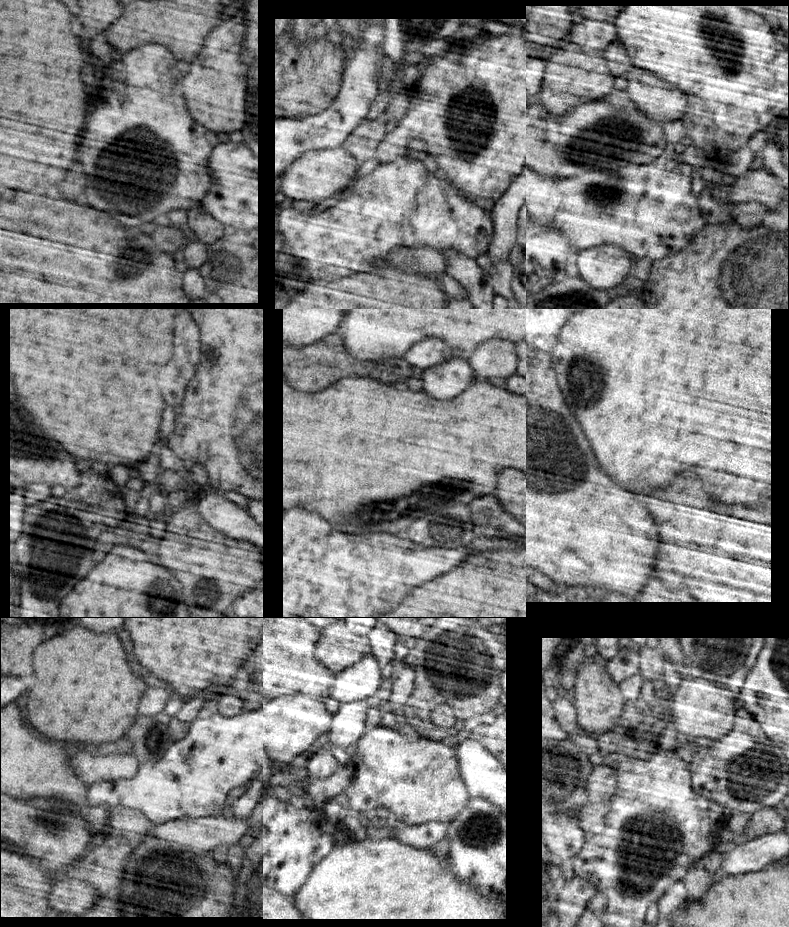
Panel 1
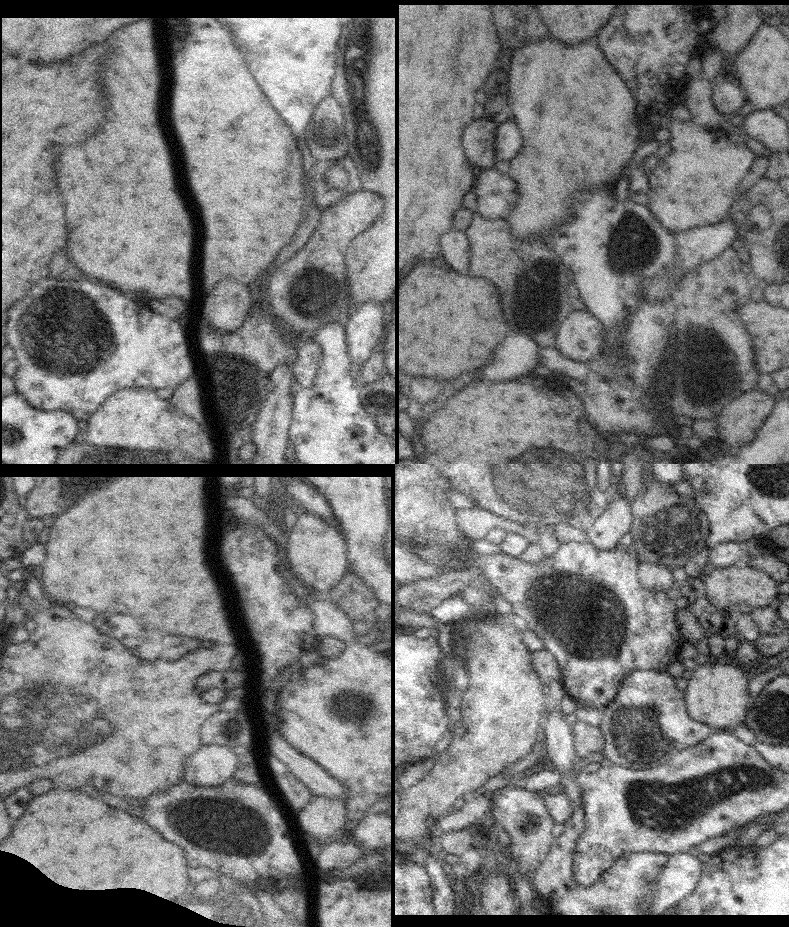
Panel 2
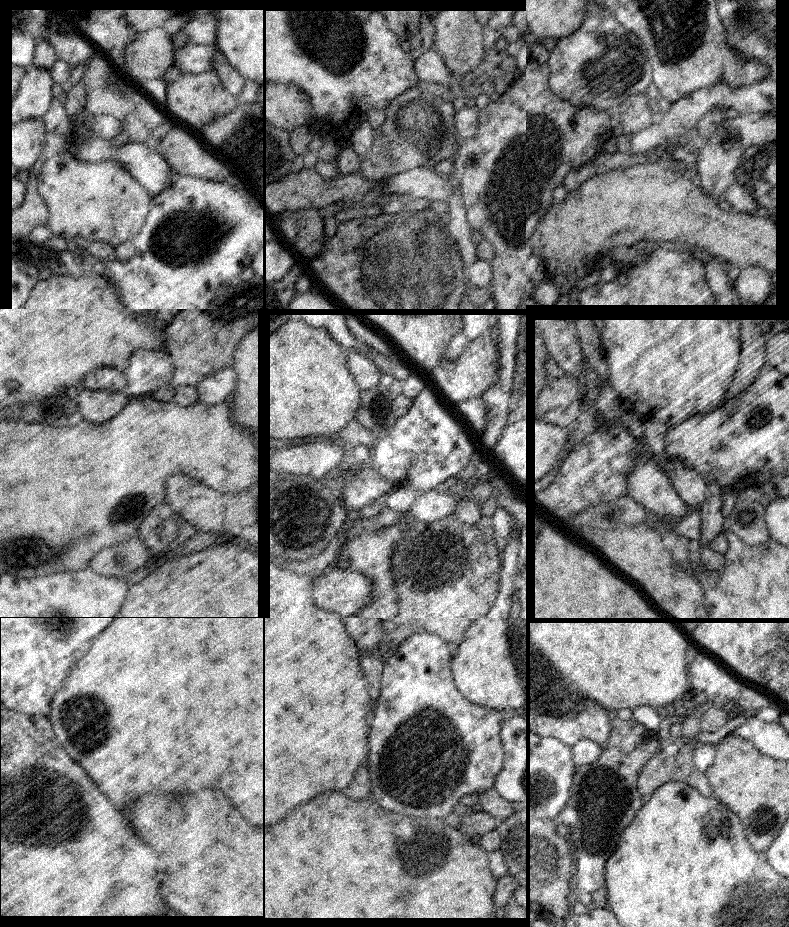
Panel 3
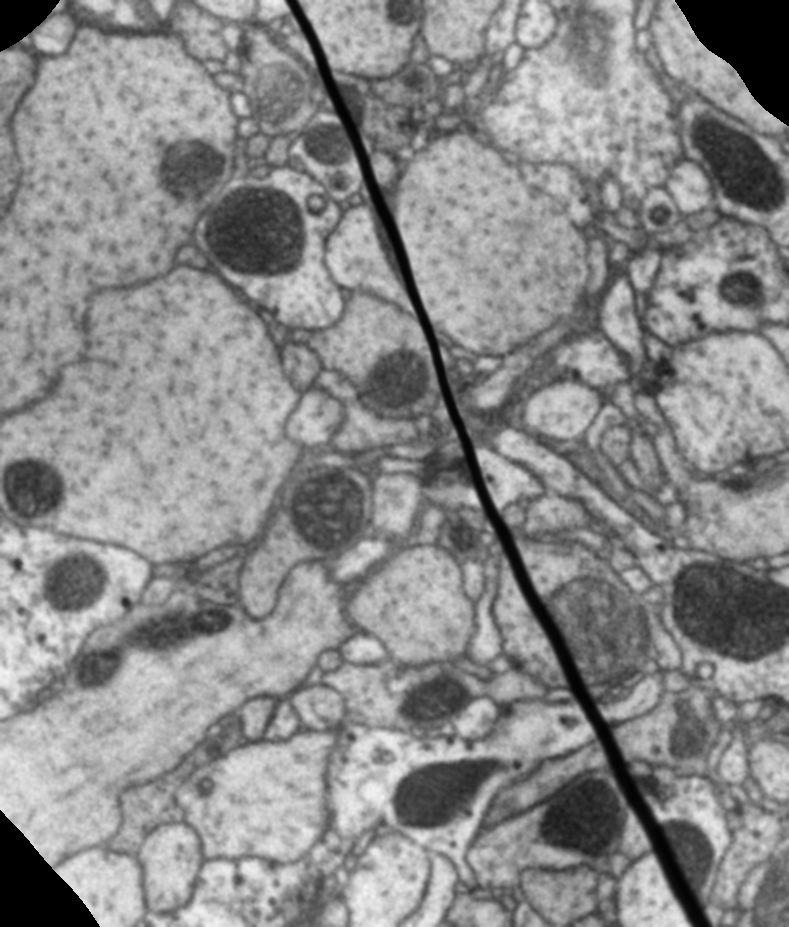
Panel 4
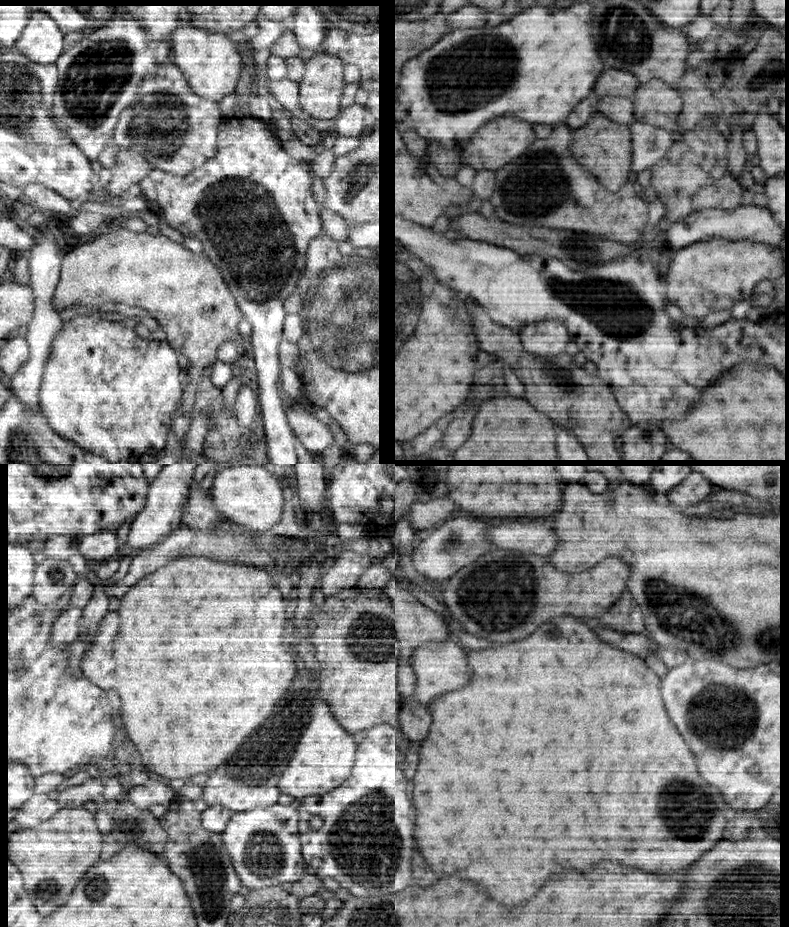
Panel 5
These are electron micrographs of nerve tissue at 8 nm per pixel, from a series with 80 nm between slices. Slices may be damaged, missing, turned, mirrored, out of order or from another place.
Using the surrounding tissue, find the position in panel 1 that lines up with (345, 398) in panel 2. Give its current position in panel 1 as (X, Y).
(157, 772)

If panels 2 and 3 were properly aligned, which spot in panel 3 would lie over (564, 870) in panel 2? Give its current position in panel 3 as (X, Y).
(762, 91)

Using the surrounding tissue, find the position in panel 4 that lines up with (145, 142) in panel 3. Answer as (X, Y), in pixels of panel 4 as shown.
(459, 897)

